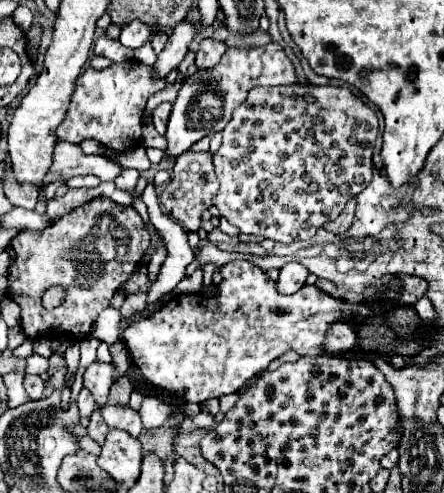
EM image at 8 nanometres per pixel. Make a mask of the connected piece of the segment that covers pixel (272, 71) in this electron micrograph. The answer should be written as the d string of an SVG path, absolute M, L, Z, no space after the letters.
M264 45L256 49L226 49L216 69L210 69L208 73L194 73L190 79L182 83L182 89L170 113L168 131L164 135L168 143L164 153L176 159L202 137L222 131L228 125L232 111L248 97L248 91L252 87L256 85L276 87L294 83L296 83L294 67L280 45Z

